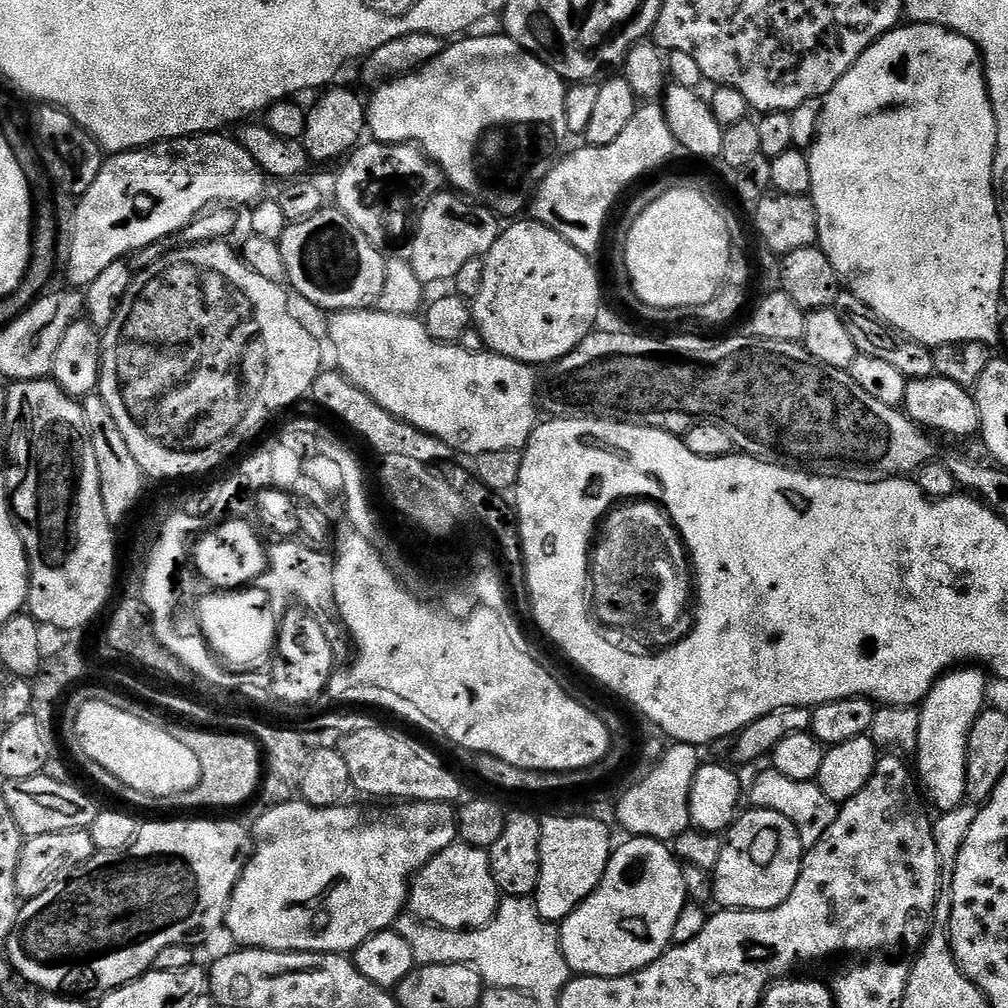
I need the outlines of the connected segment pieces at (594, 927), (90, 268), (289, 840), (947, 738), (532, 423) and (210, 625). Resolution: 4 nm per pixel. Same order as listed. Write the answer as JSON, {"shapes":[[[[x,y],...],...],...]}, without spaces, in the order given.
{"shapes":[[[[645,836],[625,839],[625,844],[613,851],[610,862],[606,866],[606,874],[602,874],[602,882],[589,894],[586,899],[559,925],[560,945],[562,954],[566,958],[569,969],[581,976],[629,976],[632,972],[641,972],[646,966],[650,966],[668,951],[672,944],[674,925],[678,922],[678,914],[682,914],[684,905],[689,903],[688,887],[684,881],[684,870],[681,861],[677,860],[673,849],[667,843],[658,840],[648,840]]],[[[220,132],[164,140],[160,144],[153,144],[151,148],[137,148],[134,152],[117,152],[105,162],[104,172],[98,172],[95,173],[96,181],[94,176],[75,201],[75,212],[70,225],[72,237],[67,237],[66,240],[69,246],[67,283],[76,290],[87,289],[88,284],[94,282],[102,270],[106,270],[106,266],[124,260],[132,252],[140,251],[159,240],[175,237],[205,210],[220,205],[252,206],[265,195],[266,177],[258,162],[246,154],[239,139],[232,137],[231,140],[228,134]]],[[[293,798],[287,804],[275,804],[273,808],[261,811],[260,821],[254,828],[254,847],[252,855],[248,857],[248,865],[240,880],[236,884],[234,894],[230,898],[228,907],[228,919],[226,932],[229,932],[240,948],[265,948],[271,952],[323,952],[325,954],[351,954],[355,952],[366,938],[370,938],[379,932],[389,931],[395,925],[396,920],[405,911],[408,902],[408,890],[412,877],[427,866],[442,850],[446,850],[458,840],[458,812],[452,804],[439,804],[438,802],[404,802],[393,812],[385,816],[372,816],[367,820],[360,816],[356,808],[315,808],[305,804],[303,799]]],[[[961,666],[949,670],[936,681],[930,694],[919,705],[914,772],[918,777],[923,799],[933,809],[936,807],[937,813],[949,812],[965,803],[968,739],[974,722],[986,707],[984,691],[988,688],[987,679],[989,677],[976,666]]],[[[365,310],[363,312],[337,312],[329,320],[332,321],[328,324],[328,340],[332,343],[333,350],[336,351],[335,367],[344,373],[350,383],[361,388],[366,394],[370,394],[370,398],[374,398],[374,402],[378,402],[378,406],[382,406],[382,410],[399,416],[410,426],[414,426],[426,434],[437,436],[442,442],[449,444],[453,453],[465,452],[468,458],[475,458],[478,454],[490,454],[490,450],[520,450],[527,445],[532,431],[536,429],[538,423],[538,417],[536,417],[536,412],[538,413],[538,379],[536,380],[537,369],[533,365],[523,364],[487,350],[478,354],[470,354],[466,350],[462,350],[459,343],[440,344],[434,338],[430,338],[423,319],[417,318],[415,315],[399,316],[396,312]]],[[[245,586],[235,590],[212,590],[209,596],[204,596],[200,600],[200,605],[196,608],[196,620],[200,623],[199,635],[203,636],[209,648],[216,653],[217,657],[227,667],[245,674],[260,672],[273,663],[276,651],[276,638],[278,635],[278,612],[273,597],[257,586]]]]}

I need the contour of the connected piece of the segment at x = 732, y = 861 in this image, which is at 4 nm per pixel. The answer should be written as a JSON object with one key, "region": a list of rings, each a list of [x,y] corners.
{"region":[[[749,807],[741,811],[726,833],[722,858],[718,858],[714,873],[715,903],[720,903],[721,909],[741,912],[761,912],[782,906],[798,882],[805,851],[790,818],[765,808]]]}

